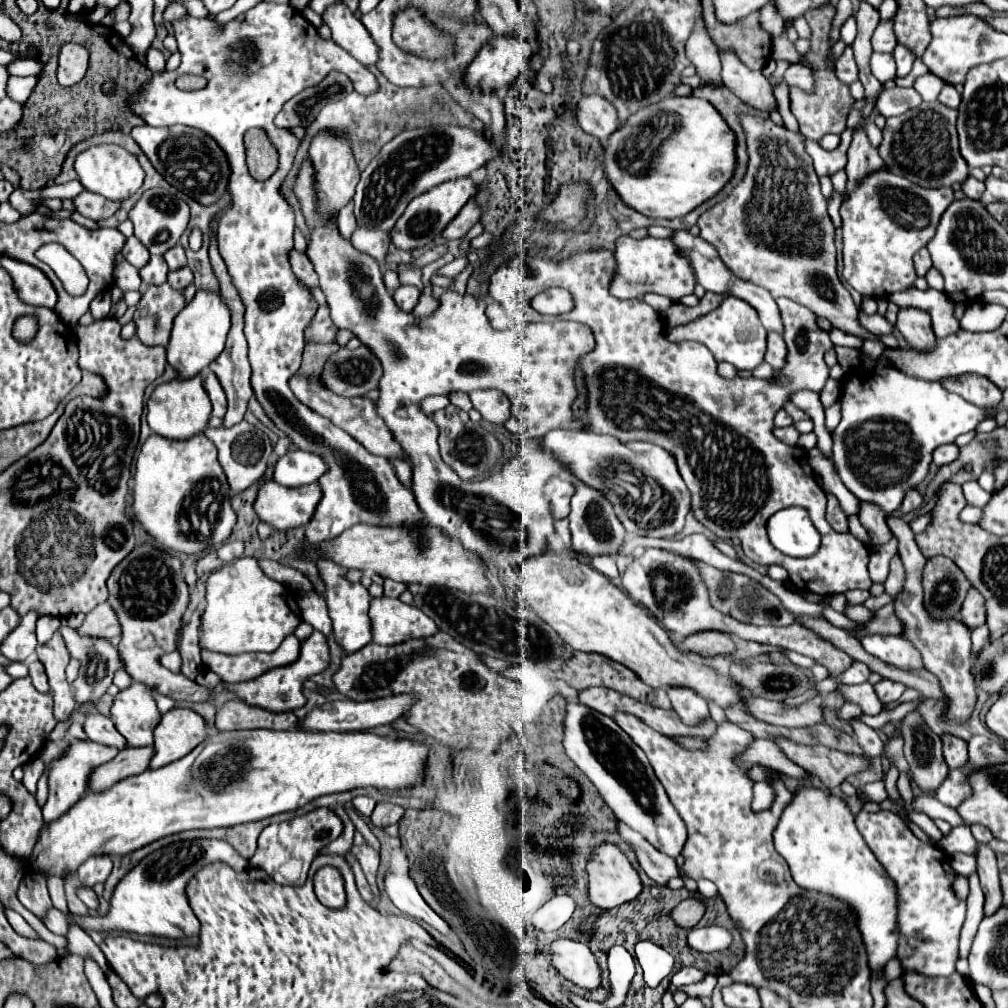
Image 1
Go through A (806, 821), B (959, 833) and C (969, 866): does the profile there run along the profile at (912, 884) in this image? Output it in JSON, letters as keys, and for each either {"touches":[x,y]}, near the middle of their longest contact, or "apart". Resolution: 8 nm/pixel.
{"A":{"touches":[888,877]},"B":{"touches":[943,851]},"C":{"touches":[951,866]}}

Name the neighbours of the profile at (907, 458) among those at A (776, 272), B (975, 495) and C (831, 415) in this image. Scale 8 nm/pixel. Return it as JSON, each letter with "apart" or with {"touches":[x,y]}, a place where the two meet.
{"A":{"touches":[847,331]},"B":"apart","C":{"touches":[840,416]}}

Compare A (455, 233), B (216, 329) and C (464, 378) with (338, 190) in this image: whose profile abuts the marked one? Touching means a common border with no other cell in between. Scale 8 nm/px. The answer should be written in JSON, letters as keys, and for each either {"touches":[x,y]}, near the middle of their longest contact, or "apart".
{"A":"apart","B":"apart","C":{"touches":[316,189]}}

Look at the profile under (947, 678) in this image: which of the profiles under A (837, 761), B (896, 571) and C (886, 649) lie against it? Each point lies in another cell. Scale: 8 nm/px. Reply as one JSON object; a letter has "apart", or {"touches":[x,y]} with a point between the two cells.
{"A":"apart","B":{"touches":[904,574]},"C":{"touches":[916,647]}}

